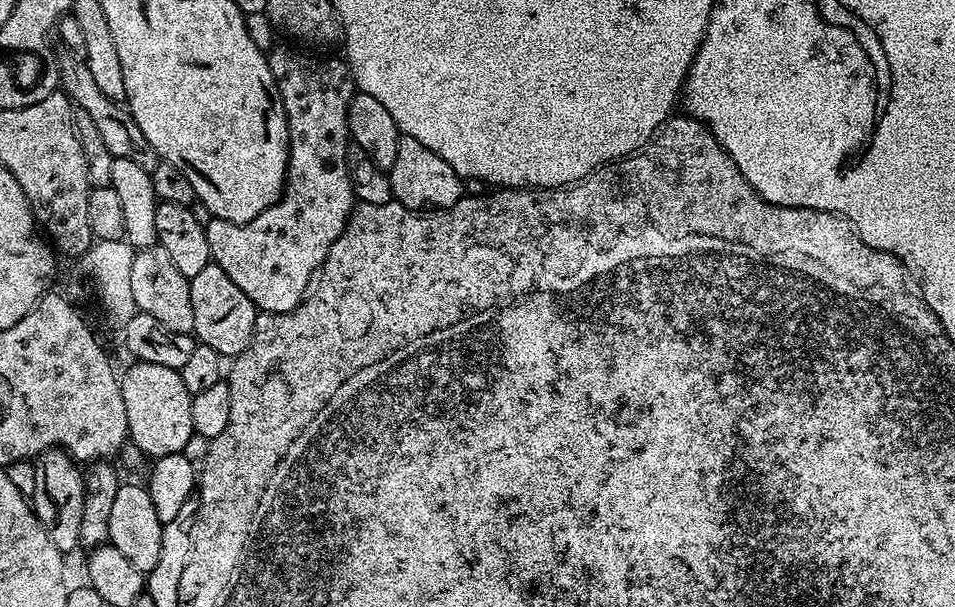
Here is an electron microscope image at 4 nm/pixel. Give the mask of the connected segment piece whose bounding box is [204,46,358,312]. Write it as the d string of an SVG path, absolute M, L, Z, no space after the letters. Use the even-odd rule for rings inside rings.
M273 47L272 51L267 53L268 65L276 79L278 90L282 94L282 102L286 110L288 119L288 176L284 180L284 195L276 203L271 204L258 218L254 218L248 224L231 224L225 220L209 219L204 225L206 230L206 242L210 242L211 263L222 266L226 274L230 277L230 282L250 298L250 302L260 312L289 312L298 307L301 300L304 299L309 291L310 285L317 272L320 271L322 262L328 257L330 246L342 234L342 230L347 226L348 220L352 216L352 209L357 203L357 197L353 192L351 174L348 172L348 150L350 147L350 137L348 134L348 111L352 97L356 95L358 89L356 83L352 80L352 69L348 66L348 61L336 56L307 56L304 52L299 52L296 48Z

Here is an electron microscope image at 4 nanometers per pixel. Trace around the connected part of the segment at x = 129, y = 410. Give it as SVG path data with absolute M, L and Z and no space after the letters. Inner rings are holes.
M132 362L120 376L122 402L126 406L128 440L145 456L155 458L183 452L193 436L190 406L193 393L186 390L180 369L158 366L158 362Z

